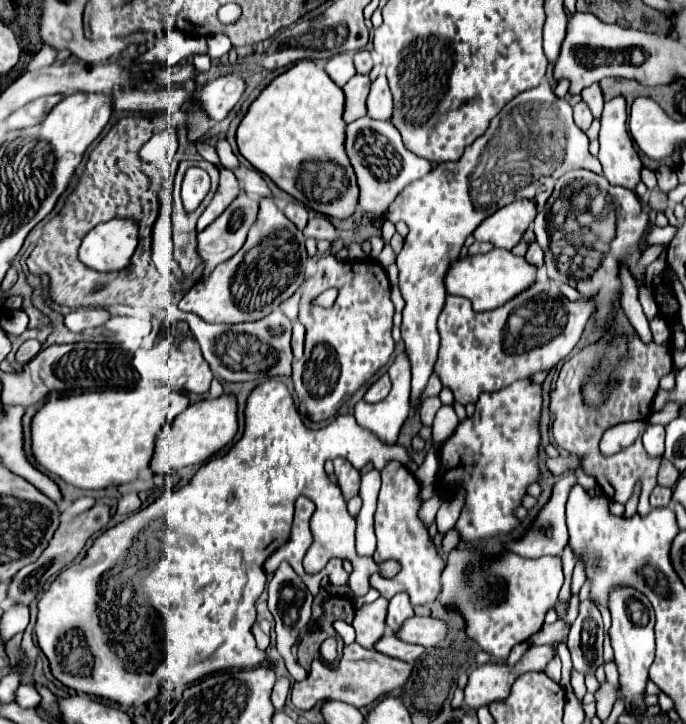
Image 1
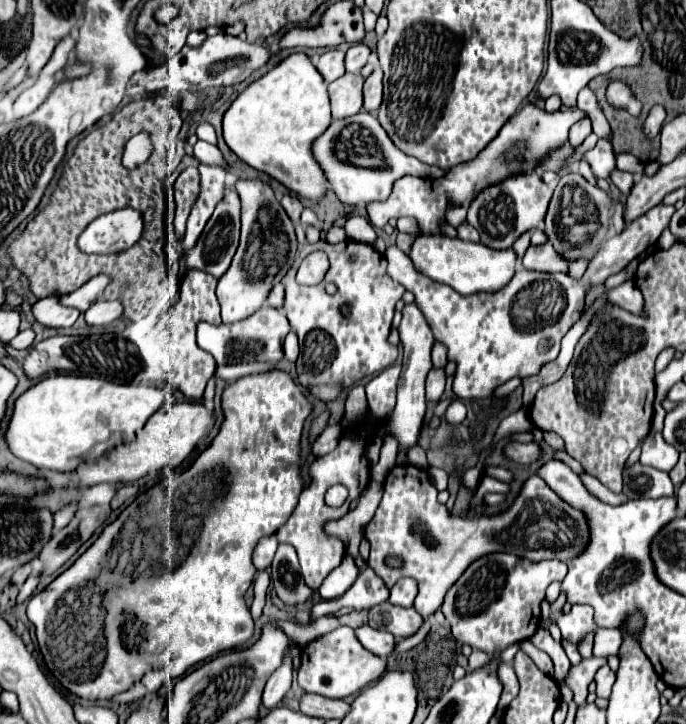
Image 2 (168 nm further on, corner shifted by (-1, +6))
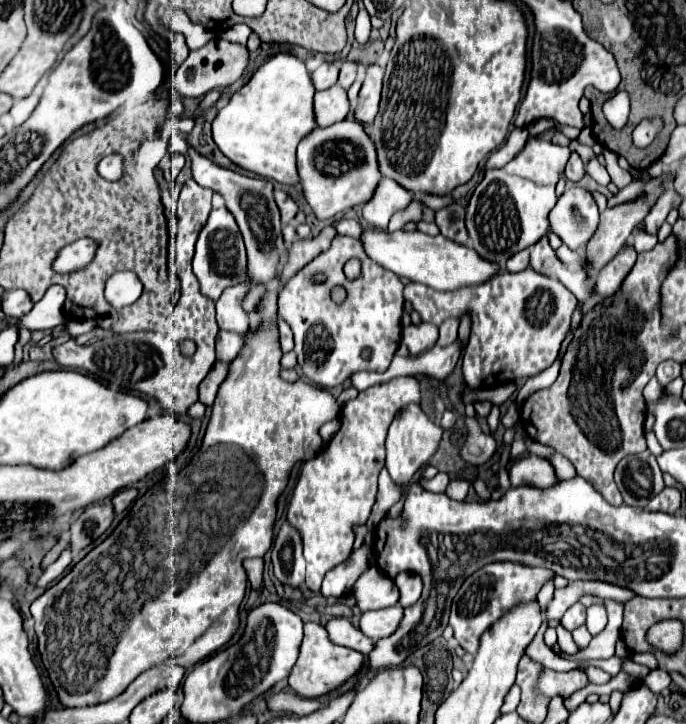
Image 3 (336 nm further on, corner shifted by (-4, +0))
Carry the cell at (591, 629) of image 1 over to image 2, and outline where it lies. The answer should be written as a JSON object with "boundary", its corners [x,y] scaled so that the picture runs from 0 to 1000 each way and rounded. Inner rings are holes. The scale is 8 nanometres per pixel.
{"boundary":[[[835,834],[835,840],[812,854],[815,870],[824,884],[844,892],[850,881],[862,873],[867,873],[867,856],[864,856],[864,840],[856,834]]]}

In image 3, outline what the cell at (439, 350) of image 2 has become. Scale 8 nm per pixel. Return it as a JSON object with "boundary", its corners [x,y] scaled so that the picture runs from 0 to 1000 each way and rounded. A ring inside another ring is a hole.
{"boundary":[[[653,439],[641,448],[641,467],[638,467],[641,478],[653,478],[668,467],[668,448],[671,448],[668,439]]]}

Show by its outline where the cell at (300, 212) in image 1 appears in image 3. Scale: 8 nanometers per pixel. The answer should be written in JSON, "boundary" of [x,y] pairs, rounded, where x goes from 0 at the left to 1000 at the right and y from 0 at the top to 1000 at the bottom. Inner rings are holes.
{"boundary":[[[402,265],[402,268],[399,268],[399,273],[402,273],[402,282],[405,282],[405,287],[408,287],[411,309],[426,307],[426,304],[429,304],[429,298],[431,298],[431,293],[434,293],[431,279],[429,279],[417,265]]]}

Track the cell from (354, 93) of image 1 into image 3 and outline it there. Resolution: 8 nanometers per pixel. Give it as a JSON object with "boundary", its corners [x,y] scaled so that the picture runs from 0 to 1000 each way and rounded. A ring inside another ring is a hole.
{"boundary":[[[484,119],[478,124],[458,130],[458,155],[464,174],[481,174],[484,169],[496,169],[507,157],[507,135],[496,119]]]}

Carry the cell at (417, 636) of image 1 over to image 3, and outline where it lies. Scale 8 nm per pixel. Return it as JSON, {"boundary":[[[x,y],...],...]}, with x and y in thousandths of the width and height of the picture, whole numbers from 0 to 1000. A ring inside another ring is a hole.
{"boundary":[[[571,837],[571,840],[557,840],[557,843],[542,843],[542,845],[528,845],[522,867],[542,884],[569,878],[586,856],[586,840]]]}

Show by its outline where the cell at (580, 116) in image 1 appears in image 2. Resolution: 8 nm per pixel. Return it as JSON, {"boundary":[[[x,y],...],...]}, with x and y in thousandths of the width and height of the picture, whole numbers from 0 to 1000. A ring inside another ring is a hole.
{"boundary":[[[850,163],[850,166],[838,169],[838,171],[832,174],[832,182],[829,182],[829,196],[832,196],[832,202],[844,202],[859,185],[862,185],[862,166],[859,166],[859,163]]]}

